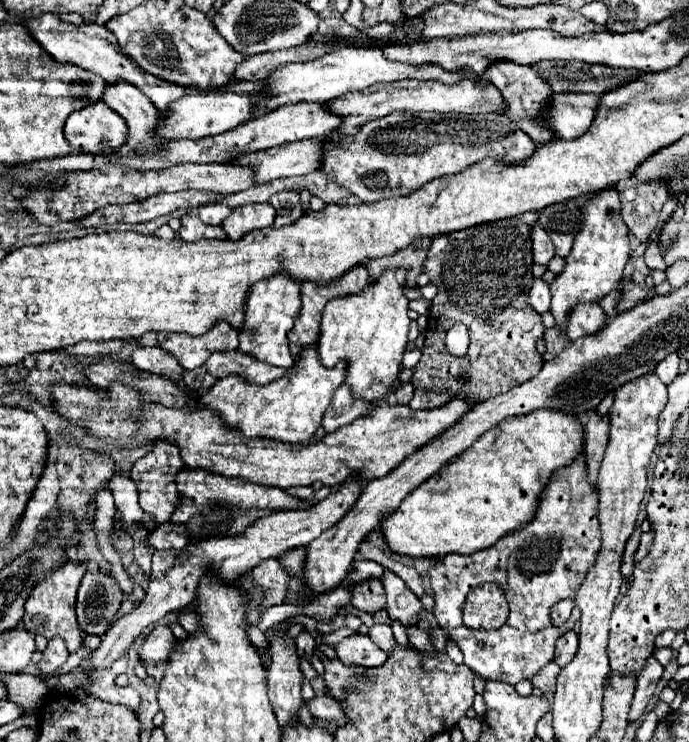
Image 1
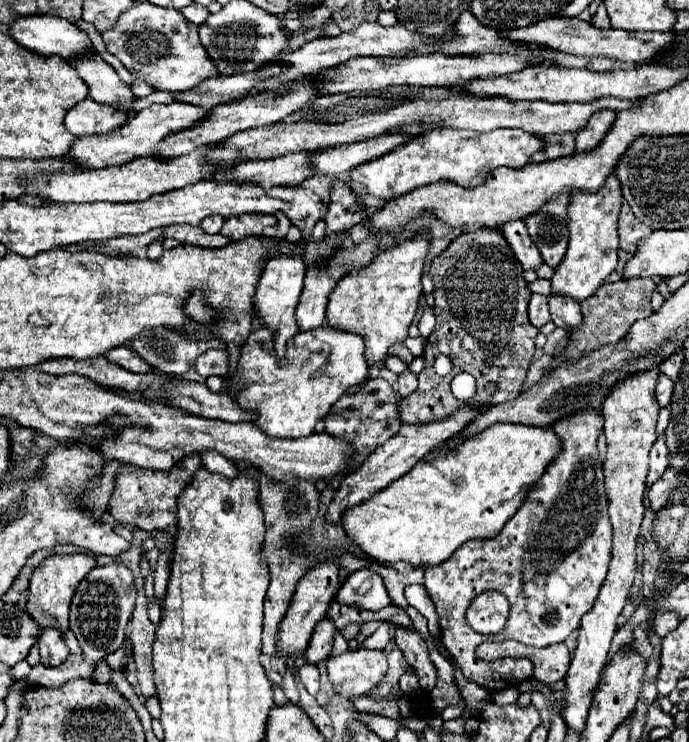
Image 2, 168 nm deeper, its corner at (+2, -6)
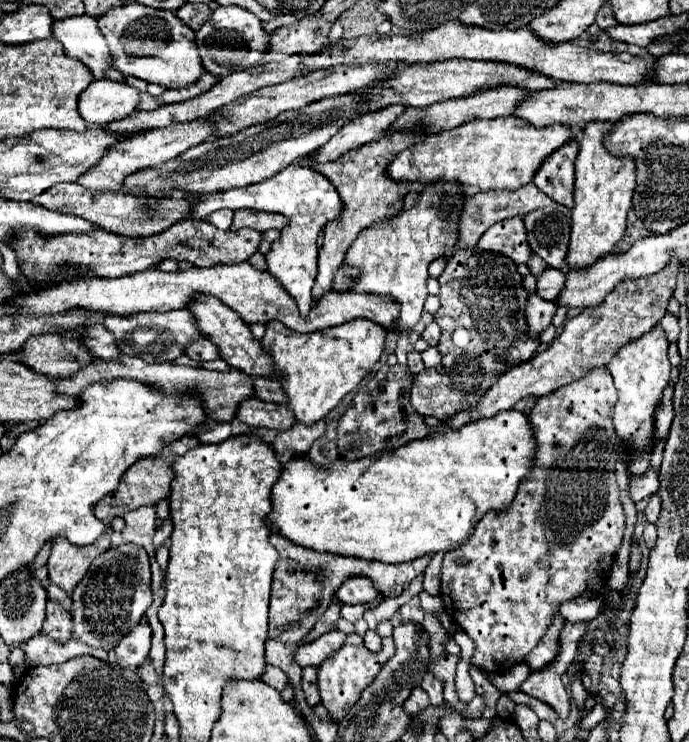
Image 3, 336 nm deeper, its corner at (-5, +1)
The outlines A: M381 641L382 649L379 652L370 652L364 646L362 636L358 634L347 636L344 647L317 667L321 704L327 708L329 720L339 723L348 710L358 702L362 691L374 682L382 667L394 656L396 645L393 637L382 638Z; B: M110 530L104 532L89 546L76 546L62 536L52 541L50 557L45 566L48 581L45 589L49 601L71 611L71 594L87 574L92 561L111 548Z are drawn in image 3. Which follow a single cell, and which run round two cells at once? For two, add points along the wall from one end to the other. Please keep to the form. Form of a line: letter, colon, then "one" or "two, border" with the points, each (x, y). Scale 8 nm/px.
A: one
B: two, border (48, 581), (54, 583), (70, 595)

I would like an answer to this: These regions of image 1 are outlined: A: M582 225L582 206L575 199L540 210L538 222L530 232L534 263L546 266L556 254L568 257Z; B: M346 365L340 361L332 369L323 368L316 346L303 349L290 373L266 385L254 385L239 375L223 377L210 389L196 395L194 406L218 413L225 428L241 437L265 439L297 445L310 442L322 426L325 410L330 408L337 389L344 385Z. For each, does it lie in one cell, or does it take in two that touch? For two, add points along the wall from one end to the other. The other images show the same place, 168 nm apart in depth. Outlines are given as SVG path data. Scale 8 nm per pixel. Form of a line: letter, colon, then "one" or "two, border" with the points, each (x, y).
A: two, border (537, 222), (548, 235), (556, 253)
B: one

